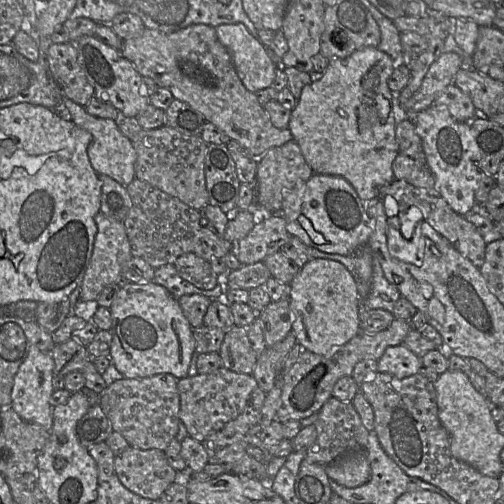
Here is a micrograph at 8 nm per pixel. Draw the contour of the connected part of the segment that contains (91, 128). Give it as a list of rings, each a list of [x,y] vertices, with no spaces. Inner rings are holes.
[[[64,99],[63,108],[69,118],[78,127],[88,131],[92,140],[87,148],[87,154],[91,166],[98,174],[107,175],[126,187],[135,178],[135,165],[137,153],[132,141],[128,139],[118,128],[113,119],[98,118],[86,112],[85,108],[70,99]]]

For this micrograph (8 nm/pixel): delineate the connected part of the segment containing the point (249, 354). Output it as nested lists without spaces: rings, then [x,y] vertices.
[[[234,325],[226,331],[218,353],[226,369],[241,374],[253,374],[257,356],[246,327]]]

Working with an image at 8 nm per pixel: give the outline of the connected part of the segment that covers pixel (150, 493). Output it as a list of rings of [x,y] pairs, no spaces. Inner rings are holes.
[[[130,445],[121,454],[115,456],[114,474],[133,493],[144,498],[159,500],[162,493],[176,481],[179,472],[169,465],[163,451],[143,450]]]

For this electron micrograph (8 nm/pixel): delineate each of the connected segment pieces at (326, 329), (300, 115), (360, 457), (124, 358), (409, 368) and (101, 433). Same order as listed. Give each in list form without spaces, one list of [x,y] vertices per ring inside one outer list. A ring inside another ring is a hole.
[[[310,259],[290,283],[289,306],[293,315],[292,332],[299,344],[324,355],[346,344],[361,331],[360,302],[355,279],[338,261]]]
[[[374,47],[359,49],[345,58],[331,59],[325,72],[315,74],[314,81],[303,87],[291,112],[288,128],[309,166],[315,173],[345,178],[362,201],[386,196],[386,186],[395,179],[392,164],[399,150],[396,125],[408,117],[399,104],[398,95],[388,87],[393,70],[391,56]]]
[[[365,451],[347,454],[325,466],[330,480],[348,487],[364,485],[371,476],[371,468]]]
[[[154,282],[126,283],[112,305],[112,342],[110,361],[127,379],[143,379],[160,373],[168,373],[178,379],[188,376],[195,340],[192,326],[184,316],[178,300],[163,286]]]
[[[404,344],[388,347],[377,360],[378,371],[403,379],[416,374],[423,368],[420,356]]]
[[[99,403],[93,404],[76,426],[78,440],[86,448],[106,441],[112,432],[112,425]]]

